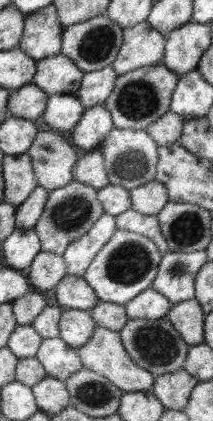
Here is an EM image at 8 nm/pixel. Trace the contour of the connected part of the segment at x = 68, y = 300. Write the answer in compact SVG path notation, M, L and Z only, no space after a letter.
M66 275L56 290L57 303L63 309L89 311L99 300L80 275Z

